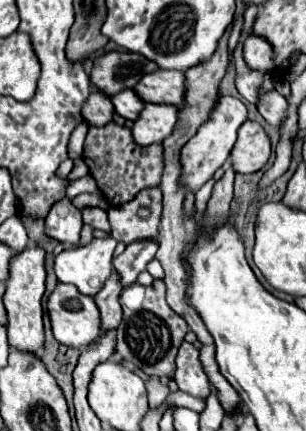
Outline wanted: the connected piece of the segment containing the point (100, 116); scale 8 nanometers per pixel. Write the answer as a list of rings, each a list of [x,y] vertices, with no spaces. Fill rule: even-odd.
[[[99,90],[91,92],[89,100],[83,104],[81,116],[83,116],[83,122],[87,122],[89,126],[105,126],[105,124],[109,124],[113,120],[111,98],[105,96]]]

